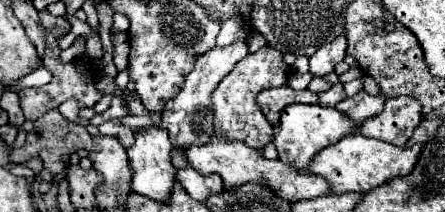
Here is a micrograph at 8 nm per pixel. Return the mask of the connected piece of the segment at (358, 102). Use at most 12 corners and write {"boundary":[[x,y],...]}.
{"boundary":[[367,91],[343,99],[335,107],[355,121],[381,113],[385,97]]}

